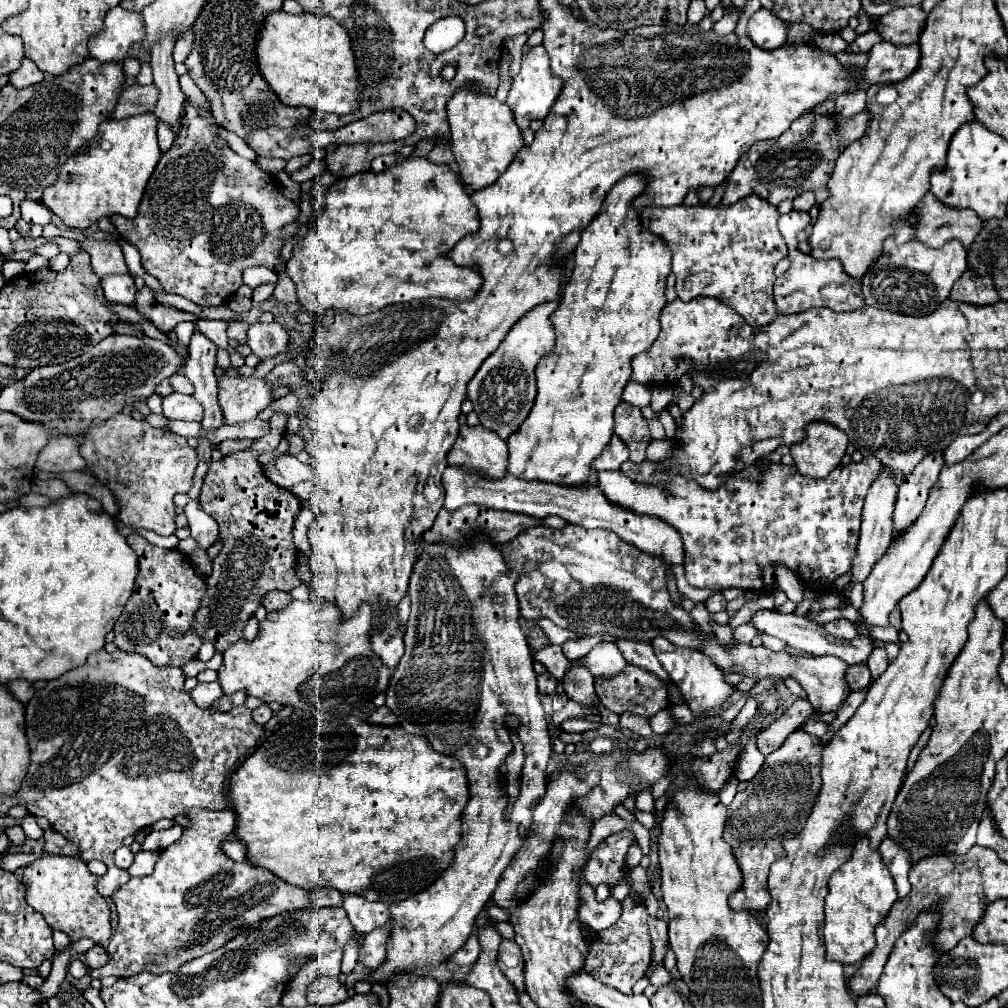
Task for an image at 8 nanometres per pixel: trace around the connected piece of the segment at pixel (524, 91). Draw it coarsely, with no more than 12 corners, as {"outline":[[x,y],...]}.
{"outline":[[533,46],[507,106],[519,128],[543,120],[561,90],[549,56]]}

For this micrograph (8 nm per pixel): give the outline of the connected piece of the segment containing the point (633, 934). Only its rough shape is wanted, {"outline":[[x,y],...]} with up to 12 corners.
{"outline":[[625,898],[587,972],[623,994],[651,964],[647,910]]}

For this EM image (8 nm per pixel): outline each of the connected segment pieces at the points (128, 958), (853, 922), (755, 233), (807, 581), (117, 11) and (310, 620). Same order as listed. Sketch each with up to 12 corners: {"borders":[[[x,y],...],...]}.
{"borders":[[[193,810],[153,874],[111,896],[93,978],[179,970],[311,906],[235,862],[235,814]],[[867,836],[829,878],[827,960],[875,948],[897,890]],[[645,206],[673,254],[677,296],[723,300],[753,328],[777,318],[779,210]],[[875,456],[811,480],[769,462],[715,492],[597,488],[683,538],[695,588],[829,588],[851,570]],[[115,6],[89,38],[89,56],[121,62],[141,38],[141,16]],[[295,600],[223,652],[225,694],[367,718],[371,604]]]}

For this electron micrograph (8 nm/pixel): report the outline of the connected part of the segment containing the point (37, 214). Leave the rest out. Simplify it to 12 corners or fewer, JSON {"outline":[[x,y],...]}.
{"outline":[[33,200],[21,202],[21,218],[49,224],[51,212]]}

